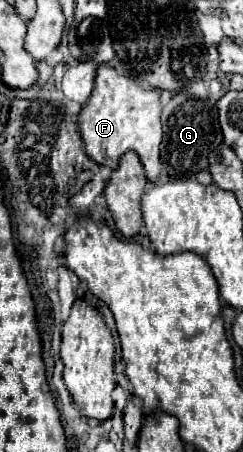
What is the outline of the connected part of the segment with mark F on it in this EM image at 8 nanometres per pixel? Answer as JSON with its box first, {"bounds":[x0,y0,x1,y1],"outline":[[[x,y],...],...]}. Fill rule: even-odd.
{"bounds":[78,65,162,183],"outline":[[[102,65],[96,73],[96,87],[92,97],[80,111],[78,127],[84,143],[84,151],[98,163],[110,169],[118,169],[120,157],[126,151],[138,153],[146,167],[146,177],[156,183],[162,171],[160,161],[160,143],[162,143],[162,101],[160,89],[144,89],[132,77],[122,75],[120,71]]]}

